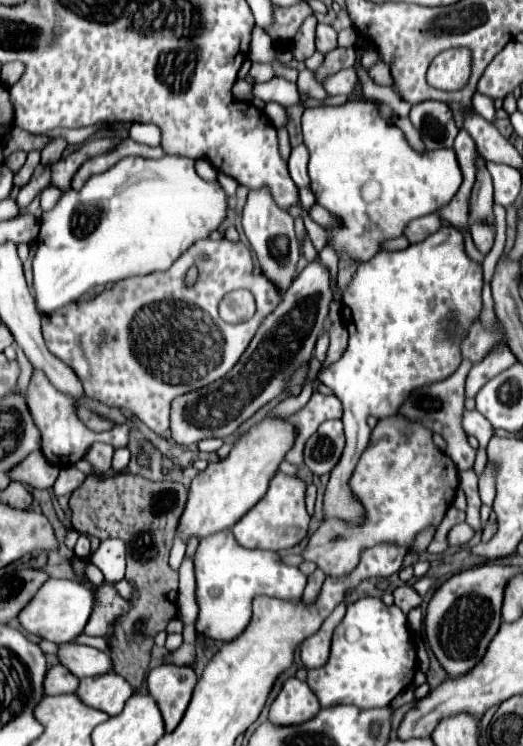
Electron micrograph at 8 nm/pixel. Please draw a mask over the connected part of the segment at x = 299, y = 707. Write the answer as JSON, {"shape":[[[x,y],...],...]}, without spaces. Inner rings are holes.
{"shape":[[[291,677],[285,681],[281,693],[269,709],[269,721],[273,725],[299,725],[309,721],[321,709],[317,697],[311,693],[305,681]]]}

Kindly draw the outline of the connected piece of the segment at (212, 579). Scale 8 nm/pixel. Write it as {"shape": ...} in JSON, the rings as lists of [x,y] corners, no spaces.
{"shape":[[[231,529],[217,531],[199,541],[199,547],[195,551],[195,579],[195,597],[199,605],[195,629],[205,637],[223,643],[243,633],[243,629],[251,621],[253,597],[269,595],[287,601],[297,601],[301,599],[307,583],[307,575],[303,575],[299,567],[283,565],[277,553],[237,545]]]}

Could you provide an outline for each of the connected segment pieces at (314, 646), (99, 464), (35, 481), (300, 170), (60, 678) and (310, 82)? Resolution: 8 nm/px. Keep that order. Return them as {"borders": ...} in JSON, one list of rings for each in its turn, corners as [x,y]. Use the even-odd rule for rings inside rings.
{"borders":[[[[345,603],[335,607],[335,611],[323,621],[321,629],[315,635],[311,635],[309,639],[303,641],[303,645],[301,645],[301,661],[303,661],[303,665],[307,669],[315,669],[315,667],[321,667],[321,665],[327,663],[331,637],[333,637],[335,627],[343,619],[343,615],[345,615]]],[[[95,443],[95,445],[89,447],[85,459],[93,465],[93,475],[95,477],[101,477],[111,469],[111,453],[113,451],[115,449],[107,443]]],[[[41,451],[29,453],[17,467],[13,467],[9,471],[11,479],[29,483],[35,489],[51,489],[57,475],[59,475],[59,469],[55,465],[47,463],[47,459]]],[[[303,143],[291,149],[291,157],[289,157],[289,173],[291,173],[291,179],[295,181],[297,187],[307,187],[307,185],[309,185],[307,161],[309,161],[309,153],[307,153],[307,147],[305,147]]],[[[53,665],[47,669],[43,681],[43,695],[61,695],[61,693],[75,693],[79,679],[71,675],[71,671],[63,669],[61,665]]],[[[305,69],[299,73],[299,79],[297,79],[297,89],[299,89],[299,95],[307,95],[311,99],[317,99],[317,101],[323,101],[327,97],[323,85],[317,81],[315,73]]]]}

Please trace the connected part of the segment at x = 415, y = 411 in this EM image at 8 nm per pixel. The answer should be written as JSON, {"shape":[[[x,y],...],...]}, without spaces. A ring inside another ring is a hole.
{"shape":[[[463,359],[459,369],[447,377],[445,381],[439,381],[439,383],[433,383],[425,389],[417,389],[405,403],[403,407],[399,409],[401,415],[405,415],[407,419],[411,421],[419,421],[423,423],[425,427],[429,427],[431,431],[437,431],[445,441],[447,441],[447,449],[445,453],[453,459],[453,463],[457,465],[459,471],[465,471],[465,469],[471,469],[473,467],[473,461],[475,461],[475,449],[469,445],[467,441],[467,433],[463,431],[463,425],[461,425],[461,419],[463,419],[463,401],[465,401],[465,377],[469,373],[469,369],[473,367],[473,363],[469,359]]]}

